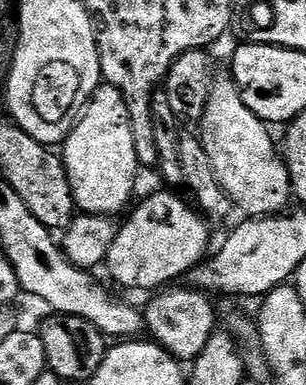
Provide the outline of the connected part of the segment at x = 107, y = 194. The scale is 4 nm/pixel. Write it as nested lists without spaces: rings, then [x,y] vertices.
[[[101,84],[95,89],[83,107],[79,121],[62,143],[61,157],[69,176],[73,200],[82,213],[119,216],[132,205],[135,177],[141,173],[141,167],[137,160],[137,148],[133,145],[129,108],[125,108],[125,96],[121,96],[117,88]]]

